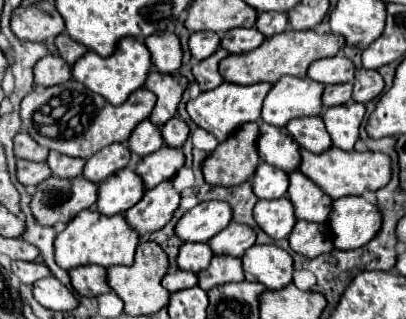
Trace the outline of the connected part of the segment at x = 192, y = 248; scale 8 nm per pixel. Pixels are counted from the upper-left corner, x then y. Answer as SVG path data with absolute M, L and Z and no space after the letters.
M186 242L180 248L180 254L178 254L178 266L182 270L200 272L200 270L208 268L212 258L214 258L214 252L210 250L208 244L190 244L190 242Z

